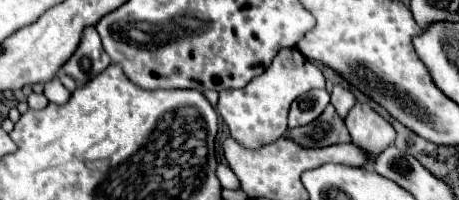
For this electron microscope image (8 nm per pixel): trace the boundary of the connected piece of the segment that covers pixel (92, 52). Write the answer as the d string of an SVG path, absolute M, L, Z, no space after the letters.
M85 27L79 47L73 53L73 59L67 59L63 71L71 75L79 85L85 85L93 77L97 77L103 69L111 65L109 55L101 47L101 39L95 27Z

